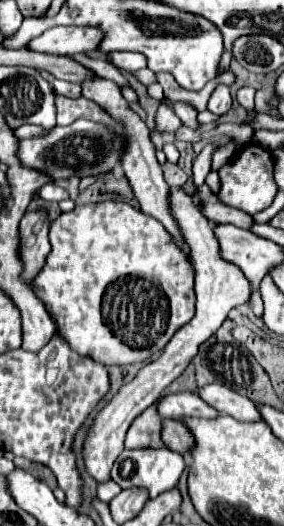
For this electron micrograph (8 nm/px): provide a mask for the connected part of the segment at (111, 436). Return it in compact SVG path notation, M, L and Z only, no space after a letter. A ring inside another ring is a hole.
M173 187L169 193L169 209L181 229L185 247L189 251L189 257L193 261L195 267L195 295L197 295L197 313L191 319L191 323L183 325L173 339L169 341L169 345L165 345L163 355L153 361L147 363L137 377L131 383L125 383L119 393L105 405L103 411L99 411L93 427L87 433L87 443L85 443L85 467L87 473L91 477L95 477L97 481L107 481L109 479L109 471L115 463L115 459L121 455L123 451L123 441L125 441L125 433L129 429L129 425L133 423L133 419L143 413L147 407L151 407L163 393L163 389L175 381L187 367L187 363L193 359L193 355L197 353L197 347L209 339L225 321L227 313L235 307L235 305L243 305L247 303L249 295L251 295L251 285L247 281L247 277L241 273L239 267L233 267L233 263L225 263L225 259L221 259L221 255L217 255L217 239L213 239L213 227L211 223L201 215L201 211L197 209L197 205L193 203L193 199L181 189L181 187Z

